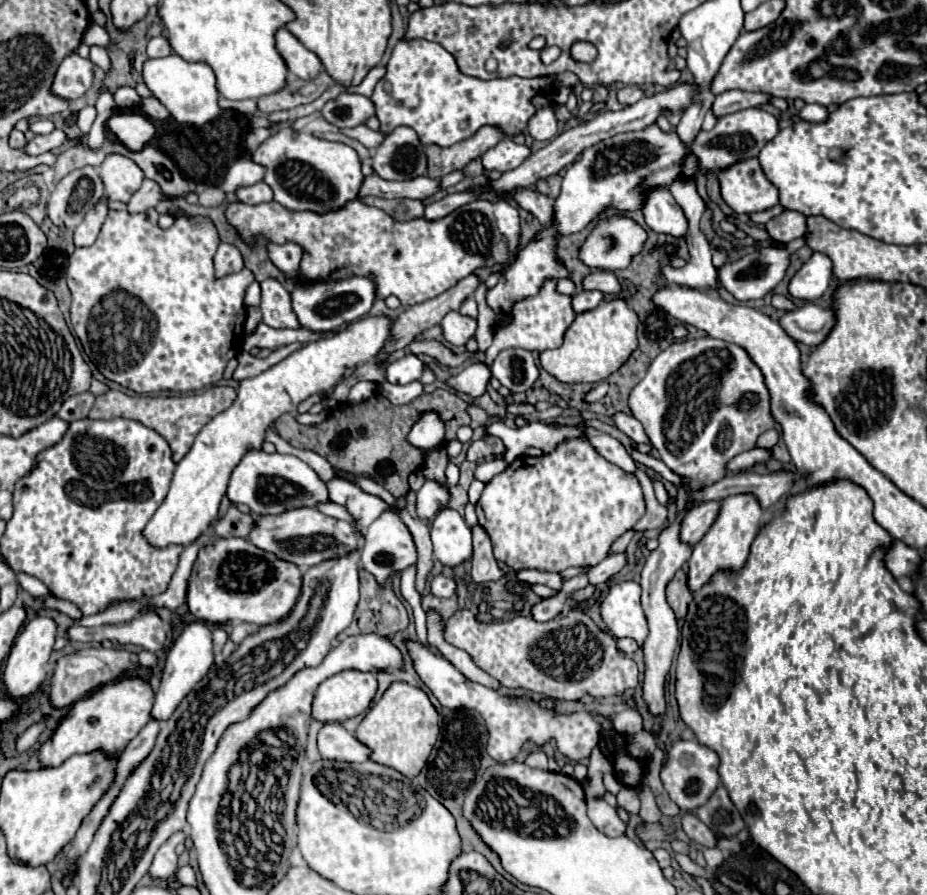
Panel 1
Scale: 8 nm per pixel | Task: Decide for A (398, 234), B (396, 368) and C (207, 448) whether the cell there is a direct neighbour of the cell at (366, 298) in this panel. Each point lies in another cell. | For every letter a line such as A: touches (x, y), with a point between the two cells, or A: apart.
A: touches (352, 277)
B: apart
C: touches (350, 322)

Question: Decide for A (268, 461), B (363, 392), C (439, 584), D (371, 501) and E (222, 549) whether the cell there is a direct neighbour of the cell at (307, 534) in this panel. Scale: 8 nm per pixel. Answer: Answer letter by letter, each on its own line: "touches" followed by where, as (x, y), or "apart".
A: touches (285, 509)
B: apart
C: apart
D: touches (356, 529)
E: touches (273, 554)

